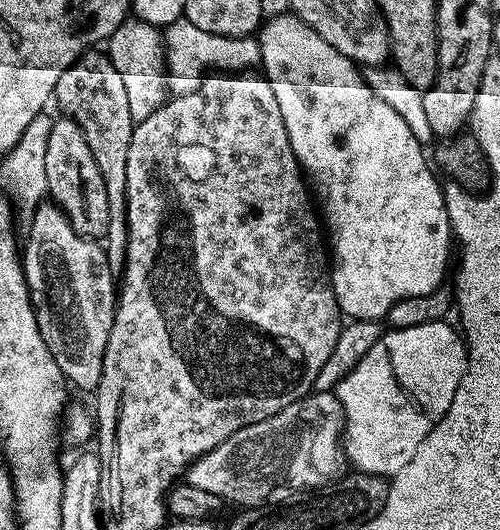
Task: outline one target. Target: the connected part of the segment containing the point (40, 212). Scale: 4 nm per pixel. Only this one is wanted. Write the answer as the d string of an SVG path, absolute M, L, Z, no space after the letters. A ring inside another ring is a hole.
M42 205L35 210L35 220L32 222L32 227L25 234L27 244L22 244L21 247L21 262L23 264L23 275L27 278L27 288L31 294L31 304L35 310L37 317L37 329L41 333L41 341L45 341L45 345L49 349L49 353L53 353L53 361L57 361L57 369L61 369L64 379L72 388L80 387L81 390L87 393L94 392L101 381L101 365L105 357L105 345L109 341L109 333L113 329L113 321L115 320L115 304L117 302L117 283L113 280L113 272L109 269L107 261L107 252L94 238L86 235L78 235L73 229L70 221L66 219L62 211L54 205Z

